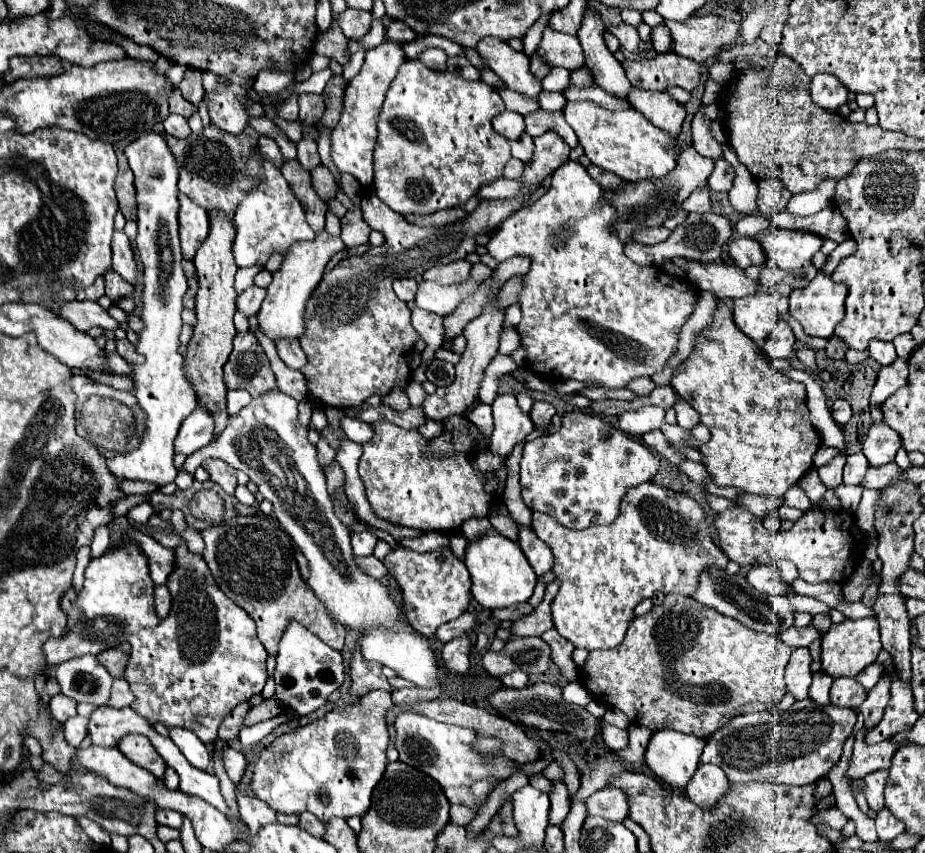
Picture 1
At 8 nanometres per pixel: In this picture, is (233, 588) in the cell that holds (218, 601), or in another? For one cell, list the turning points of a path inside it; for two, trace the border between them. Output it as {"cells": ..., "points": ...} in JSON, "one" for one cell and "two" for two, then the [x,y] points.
{"cells":"two","points":[[203,554],[216,584],[219,585],[229,599],[232,599],[240,608],[245,609],[253,618],[253,621],[255,621],[258,640]]}

